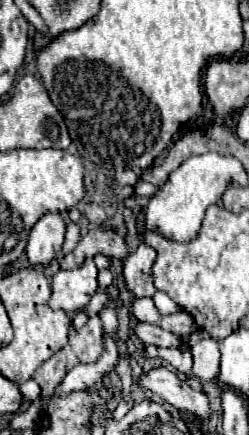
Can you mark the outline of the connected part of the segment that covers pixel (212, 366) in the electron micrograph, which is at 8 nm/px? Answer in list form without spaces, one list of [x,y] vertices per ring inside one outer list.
[[[202,339],[196,347],[192,347],[194,355],[194,375],[200,381],[214,379],[220,371],[220,351],[214,339]]]

